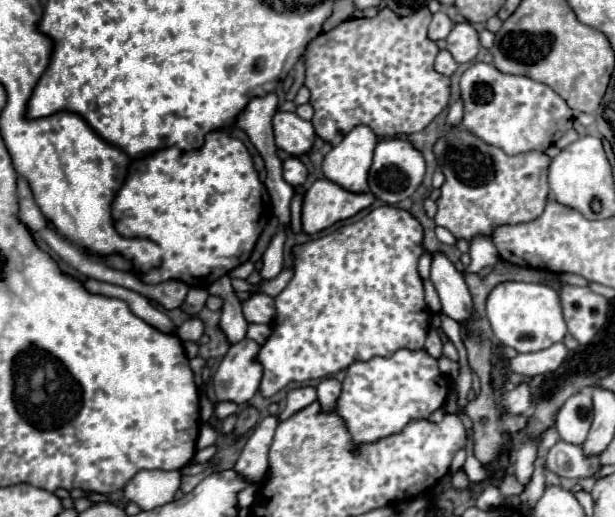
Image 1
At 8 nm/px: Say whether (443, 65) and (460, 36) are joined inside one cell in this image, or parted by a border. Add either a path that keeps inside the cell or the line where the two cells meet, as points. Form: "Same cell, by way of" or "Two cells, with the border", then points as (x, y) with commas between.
Two cells, with the border (443, 47), (447, 51), (449, 51), (449, 53), (451, 53), (453, 59), (455, 59), (455, 61), (459, 65)

